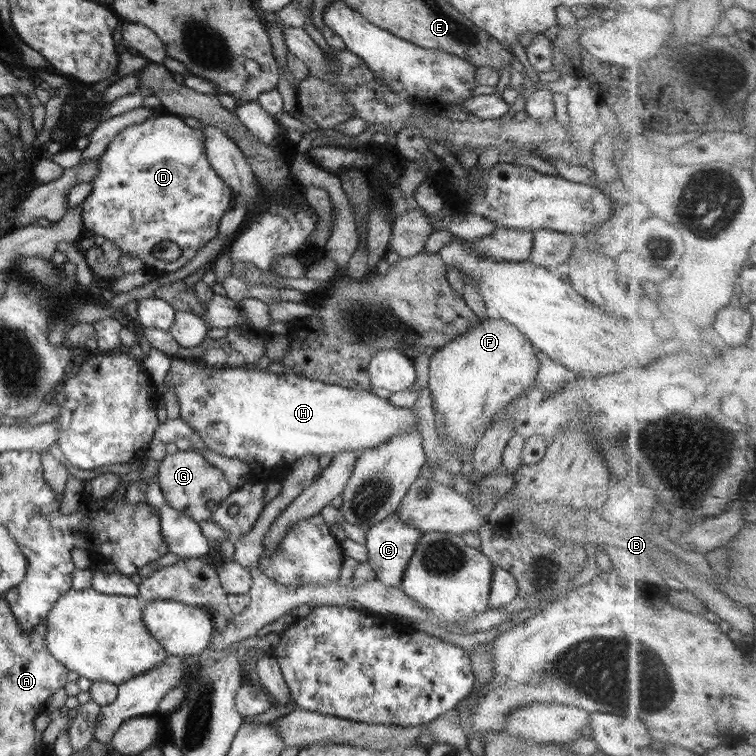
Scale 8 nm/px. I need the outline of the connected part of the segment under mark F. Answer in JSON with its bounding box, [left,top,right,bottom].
[427,318,539,460]

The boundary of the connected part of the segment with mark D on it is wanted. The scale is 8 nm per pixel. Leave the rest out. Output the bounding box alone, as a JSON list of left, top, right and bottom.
[81,114,234,273]

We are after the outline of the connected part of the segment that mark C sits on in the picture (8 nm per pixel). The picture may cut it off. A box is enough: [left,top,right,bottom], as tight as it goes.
[366,512,422,587]

